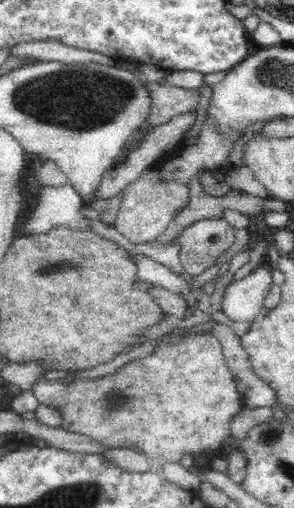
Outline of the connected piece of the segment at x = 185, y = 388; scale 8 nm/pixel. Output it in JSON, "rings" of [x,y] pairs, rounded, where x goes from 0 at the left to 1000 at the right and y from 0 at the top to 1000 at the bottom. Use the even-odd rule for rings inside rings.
{"rings":[[[660,654],[660,661],[616,663],[585,671],[558,663],[524,697],[463,705],[401,724],[388,736],[310,748],[252,746],[228,756],[221,746],[170,750],[136,746],[109,764],[122,785],[163,799],[207,801],[218,848],[310,858],[344,878],[374,884],[429,882],[493,890],[537,909],[571,917],[582,909],[612,911],[626,898],[704,894],[735,902],[755,894],[755,870],[782,856],[782,823],[827,803],[796,740],[769,719],[745,669],[718,656]]]}

